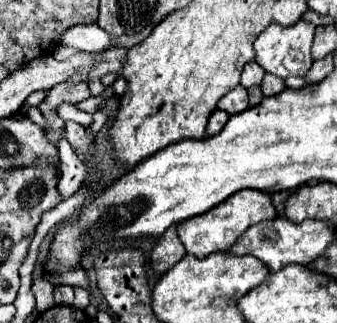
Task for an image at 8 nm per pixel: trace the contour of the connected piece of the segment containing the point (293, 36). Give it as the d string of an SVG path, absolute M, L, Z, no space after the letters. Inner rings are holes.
M299 21L299 23L291 25L291 27L271 25L255 41L255 61L267 73L273 73L273 75L277 75L281 79L303 77L313 65L313 57L311 57L313 33L315 33L315 25L313 23L305 23L305 21Z

